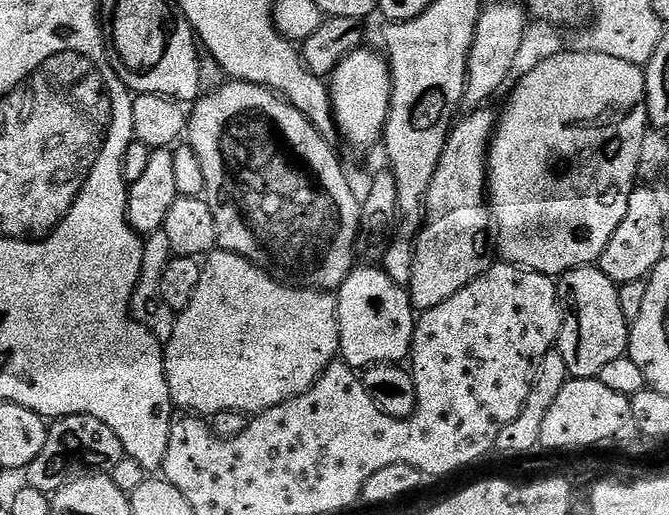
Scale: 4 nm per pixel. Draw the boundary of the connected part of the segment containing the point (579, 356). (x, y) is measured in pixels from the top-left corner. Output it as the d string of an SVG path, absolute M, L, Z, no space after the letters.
M589 266L565 272L559 277L558 291L562 309L558 351L562 354L562 359L566 361L568 375L574 380L597 379L609 362L614 362L614 358L623 356L628 351L630 322L622 314L622 306L618 303L620 289L610 278L606 278L606 274L602 274L600 267Z

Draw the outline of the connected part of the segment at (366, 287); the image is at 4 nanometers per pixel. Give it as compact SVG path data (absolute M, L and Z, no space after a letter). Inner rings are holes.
M364 262L353 267L352 273L340 285L336 296L336 313L340 327L339 359L354 370L370 368L373 364L403 365L412 354L412 339L418 319L418 313L412 307L412 297L408 295L405 285L396 284L384 273L383 267L371 268L372 266L371 263Z

